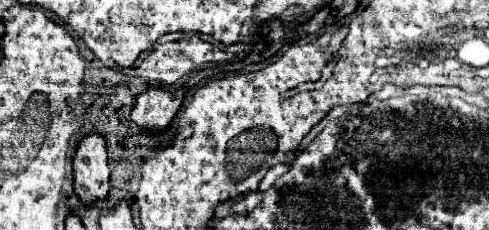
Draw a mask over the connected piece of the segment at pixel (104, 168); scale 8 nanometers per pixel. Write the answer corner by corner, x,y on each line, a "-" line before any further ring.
100,135
84,137
74,155
74,193
84,205
94,205
108,197
110,169
106,143

